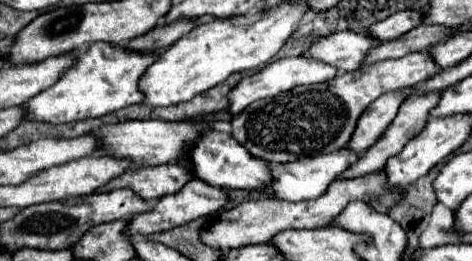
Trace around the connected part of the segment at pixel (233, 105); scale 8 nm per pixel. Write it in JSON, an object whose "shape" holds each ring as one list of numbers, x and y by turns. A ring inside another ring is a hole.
{"shape":[[282,58,282,60,276,60,276,62,270,62,266,64,262,70,250,74,250,76,244,76,228,94,228,114,236,116,240,114,248,104,256,102,256,100,262,100,262,98,270,98,270,96,276,96,276,94,282,94,282,92,288,92,292,90,294,86,300,86,300,84,318,84,318,82,328,82,336,76,336,68,324,64,324,62,312,62,308,58]]}

